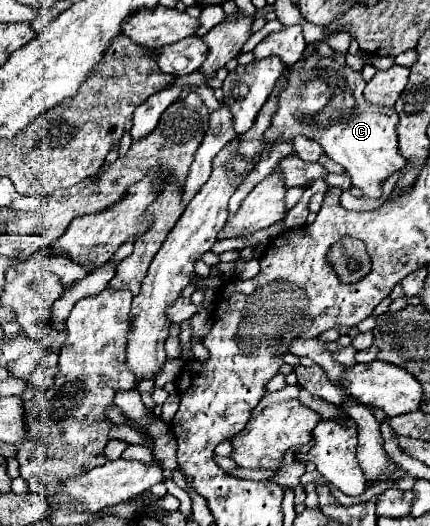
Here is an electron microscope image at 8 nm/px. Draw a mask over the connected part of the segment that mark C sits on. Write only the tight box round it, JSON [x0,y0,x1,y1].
[253,52,405,198]

